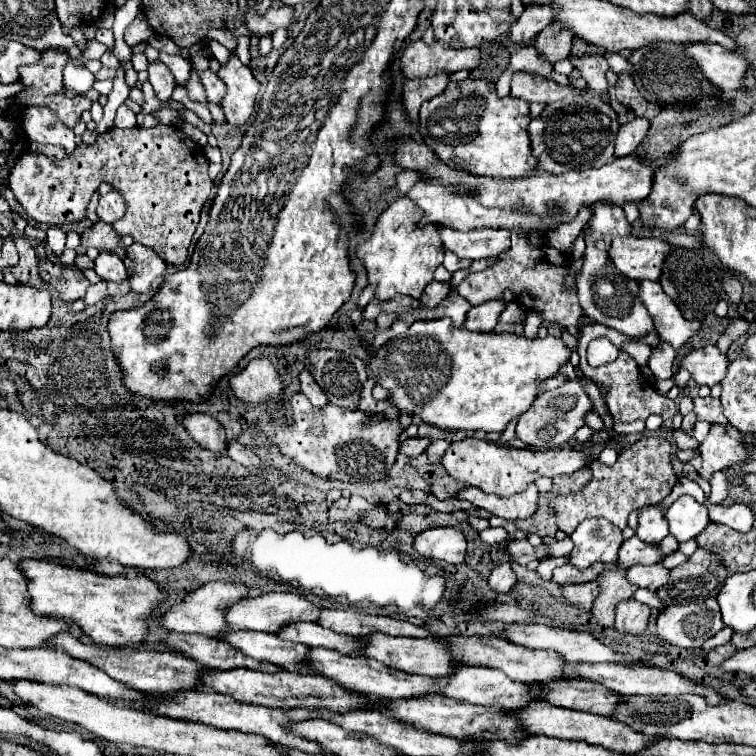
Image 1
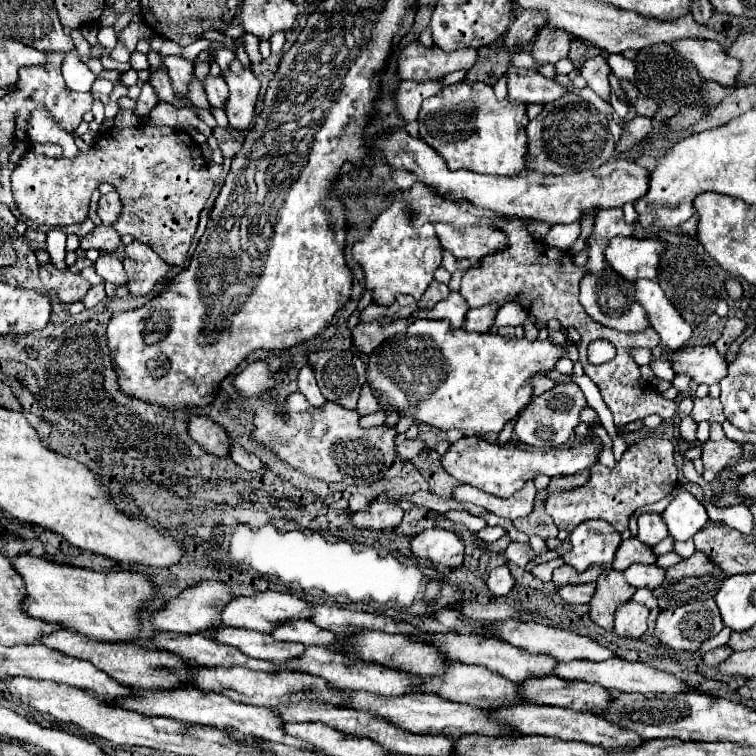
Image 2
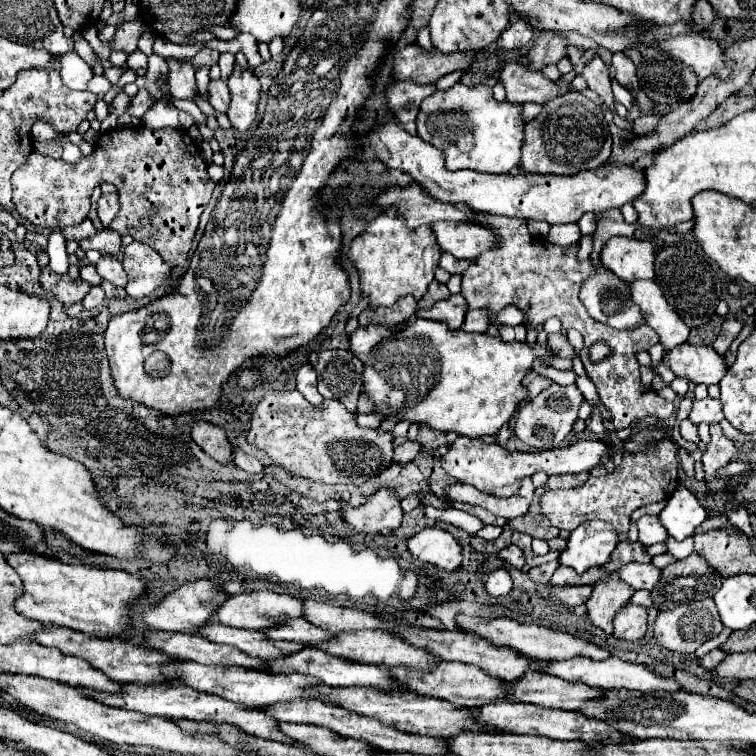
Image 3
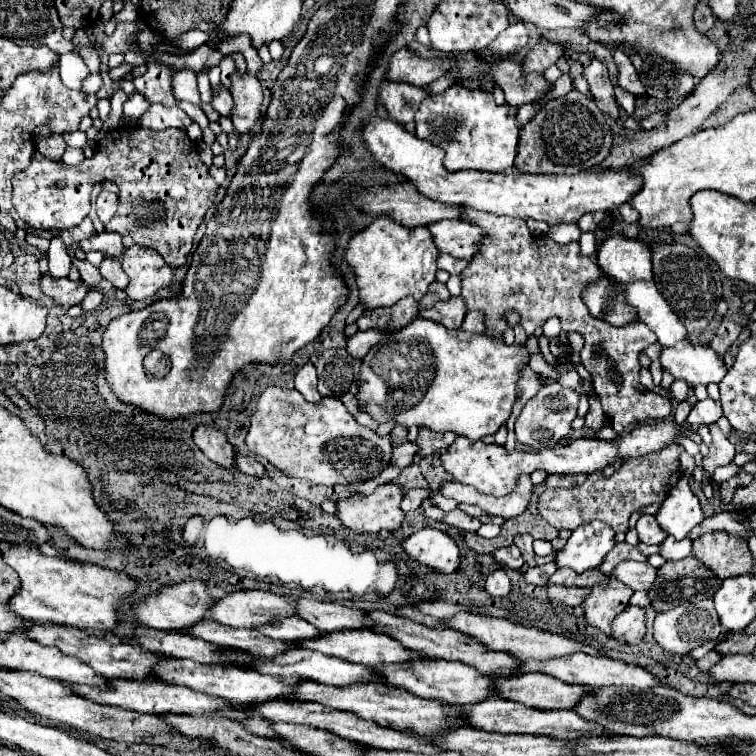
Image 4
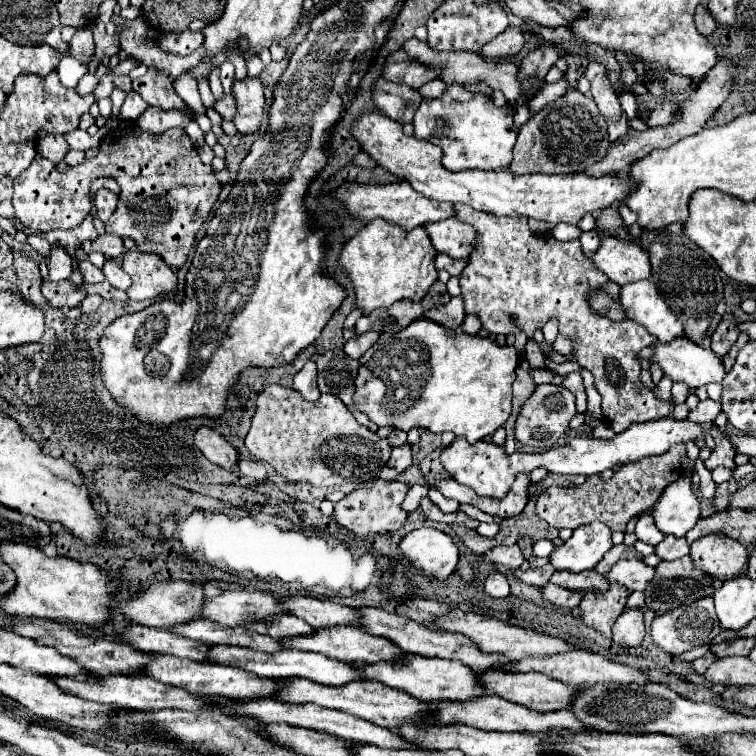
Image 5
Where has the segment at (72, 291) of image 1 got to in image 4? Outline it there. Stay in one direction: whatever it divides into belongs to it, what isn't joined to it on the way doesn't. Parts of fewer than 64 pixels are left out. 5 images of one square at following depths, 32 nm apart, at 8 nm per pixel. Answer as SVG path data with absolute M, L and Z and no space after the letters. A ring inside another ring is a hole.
M42 274L40 286L44 294L48 294L56 304L64 308L80 304L90 290L90 286L84 282L72 282L70 278L52 278L50 274Z

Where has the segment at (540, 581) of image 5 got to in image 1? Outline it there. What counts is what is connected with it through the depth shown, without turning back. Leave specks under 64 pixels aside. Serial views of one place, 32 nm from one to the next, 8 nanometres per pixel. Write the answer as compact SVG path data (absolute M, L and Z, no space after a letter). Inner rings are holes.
M568 556L546 558L546 560L542 560L540 566L538 566L538 574L542 576L542 580L550 580L550 578L552 578L552 570L554 570L556 566L564 566L564 564L568 564Z

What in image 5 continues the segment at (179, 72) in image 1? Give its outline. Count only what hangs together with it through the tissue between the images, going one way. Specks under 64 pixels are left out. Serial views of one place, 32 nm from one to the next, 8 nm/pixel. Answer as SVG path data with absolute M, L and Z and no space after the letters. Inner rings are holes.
M182 72L178 78L174 78L174 90L176 94L186 102L190 104L196 112L204 114L206 108L200 100L200 92L198 92L198 84L196 84L196 78L190 74L190 72Z

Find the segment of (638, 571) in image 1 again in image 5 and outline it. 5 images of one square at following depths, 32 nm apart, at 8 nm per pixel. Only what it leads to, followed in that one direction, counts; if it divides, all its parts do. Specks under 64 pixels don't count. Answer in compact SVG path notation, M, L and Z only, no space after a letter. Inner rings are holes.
M620 560L606 574L610 582L620 582L628 590L646 590L648 582L654 578L654 568L646 566L642 560Z

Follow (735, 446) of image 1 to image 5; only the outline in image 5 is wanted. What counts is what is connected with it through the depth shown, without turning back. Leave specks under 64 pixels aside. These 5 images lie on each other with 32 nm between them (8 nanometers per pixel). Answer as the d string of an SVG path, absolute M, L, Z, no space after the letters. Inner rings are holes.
M718 428L712 430L712 438L714 438L716 446L712 448L712 454L704 460L704 466L706 466L710 472L712 472L714 468L718 468L718 466L730 468L730 464L734 464L736 450L732 448L732 444L728 442L728 438L726 438Z

